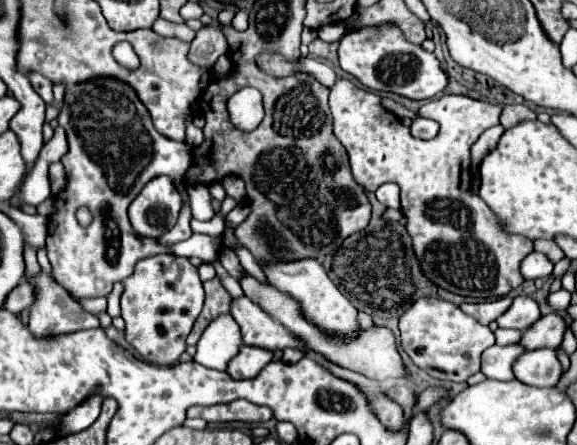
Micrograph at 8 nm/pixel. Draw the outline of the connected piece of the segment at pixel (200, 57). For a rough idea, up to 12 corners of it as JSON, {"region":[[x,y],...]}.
{"region":[[220,22],[196,32],[190,60],[208,68],[228,42]]}

